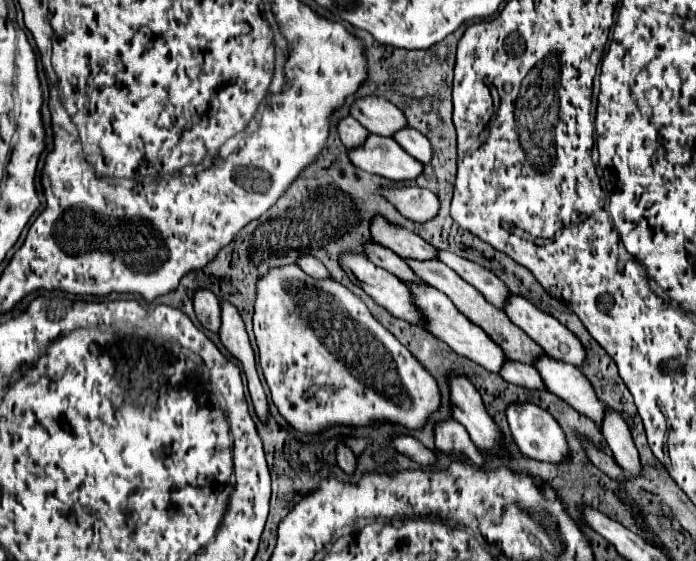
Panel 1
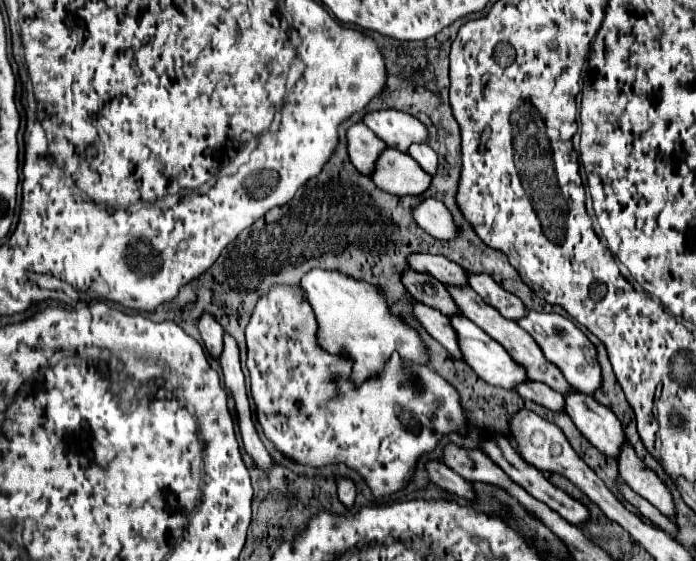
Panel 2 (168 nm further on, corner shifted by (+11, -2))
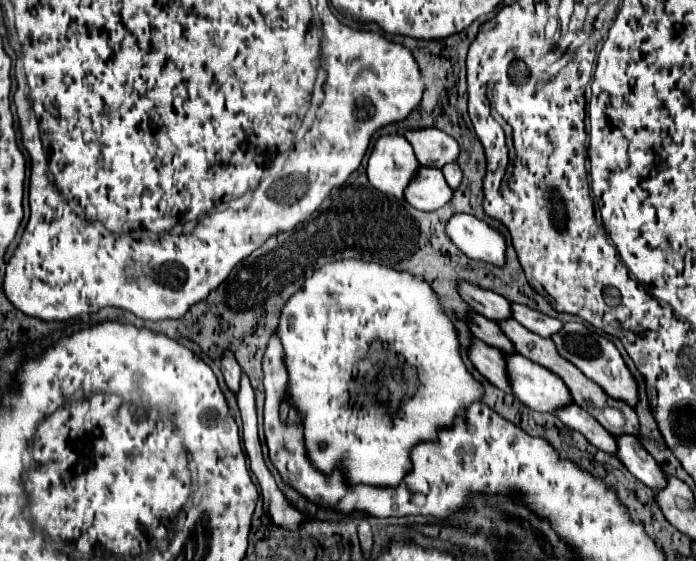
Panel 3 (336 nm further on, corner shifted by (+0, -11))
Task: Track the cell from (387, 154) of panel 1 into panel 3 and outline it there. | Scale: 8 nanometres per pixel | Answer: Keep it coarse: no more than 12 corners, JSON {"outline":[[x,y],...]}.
{"outline":[[420,168],[406,200],[438,210],[452,198],[440,168]]}

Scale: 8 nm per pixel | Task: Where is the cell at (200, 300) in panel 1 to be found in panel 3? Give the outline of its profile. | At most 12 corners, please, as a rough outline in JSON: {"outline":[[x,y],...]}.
{"outline":[[224,352],[220,368],[230,392],[238,394],[242,370],[232,356]]}

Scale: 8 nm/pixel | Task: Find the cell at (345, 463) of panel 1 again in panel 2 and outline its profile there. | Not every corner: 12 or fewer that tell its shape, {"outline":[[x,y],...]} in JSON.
{"outline":[[341,477],[337,493],[343,505],[355,503],[355,483]]}

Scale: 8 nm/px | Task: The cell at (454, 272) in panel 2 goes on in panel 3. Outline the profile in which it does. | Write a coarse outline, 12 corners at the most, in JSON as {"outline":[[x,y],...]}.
{"outline":[[460,284],[462,298],[494,322],[512,318],[510,302],[490,290]]}

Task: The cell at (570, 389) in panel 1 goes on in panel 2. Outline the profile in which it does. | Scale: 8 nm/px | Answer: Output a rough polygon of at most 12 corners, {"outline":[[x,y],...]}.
{"outline":[[581,391],[565,413],[601,453],[617,457],[625,435],[613,411]]}

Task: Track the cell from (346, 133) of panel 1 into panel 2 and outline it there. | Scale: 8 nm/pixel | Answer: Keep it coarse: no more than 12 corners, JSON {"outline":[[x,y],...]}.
{"outline":[[363,123],[347,129],[347,153],[363,175],[387,145]]}

